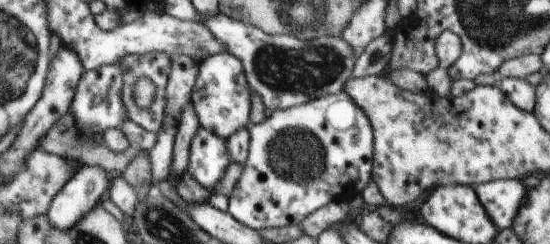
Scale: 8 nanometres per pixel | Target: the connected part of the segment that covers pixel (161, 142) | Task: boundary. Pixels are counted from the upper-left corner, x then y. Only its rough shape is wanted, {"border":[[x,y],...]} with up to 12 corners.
{"border":[[167,117],[147,151],[151,185],[168,177],[176,125]]}

